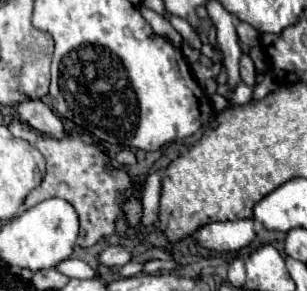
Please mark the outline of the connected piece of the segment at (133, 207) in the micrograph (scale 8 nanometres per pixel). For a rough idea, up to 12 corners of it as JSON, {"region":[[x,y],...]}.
{"region":[[136,193],[122,207],[128,225],[140,223],[142,205]]}

